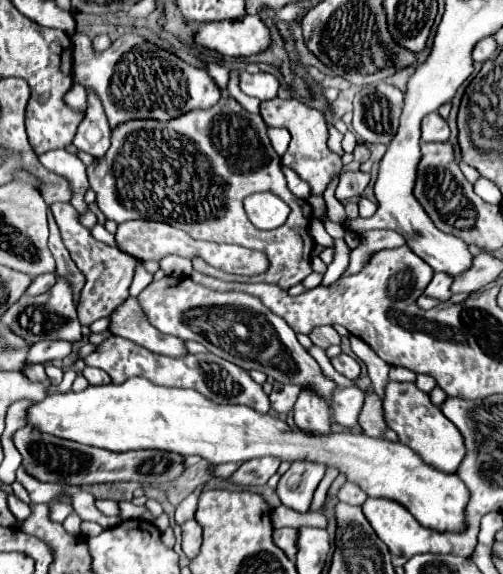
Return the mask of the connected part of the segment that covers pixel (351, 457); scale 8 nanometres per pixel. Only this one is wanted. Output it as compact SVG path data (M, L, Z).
M133 377L127 379L121 385L109 383L109 385L89 385L81 393L53 393L47 395L43 401L33 403L27 409L27 425L59 437L69 439L109 451L131 451L131 449L161 449L161 451L173 451L183 457L187 455L199 455L207 459L209 463L227 463L227 461L249 461L253 457L273 455L281 461L297 461L297 459L309 459L323 463L327 467L337 467L341 473L347 475L347 481L357 483L369 497L383 497L401 503L423 527L429 527L433 531L449 531L459 533L465 531L465 507L469 503L469 489L457 475L441 473L427 463L421 461L421 457L409 449L403 443L391 443L387 439L371 439L365 437L361 431L345 431L345 433L329 433L327 437L315 437L305 435L299 429L289 429L283 419L261 415L253 411L247 405L219 405L203 397L195 389L171 389L171 387L159 387L153 385L147 379Z

